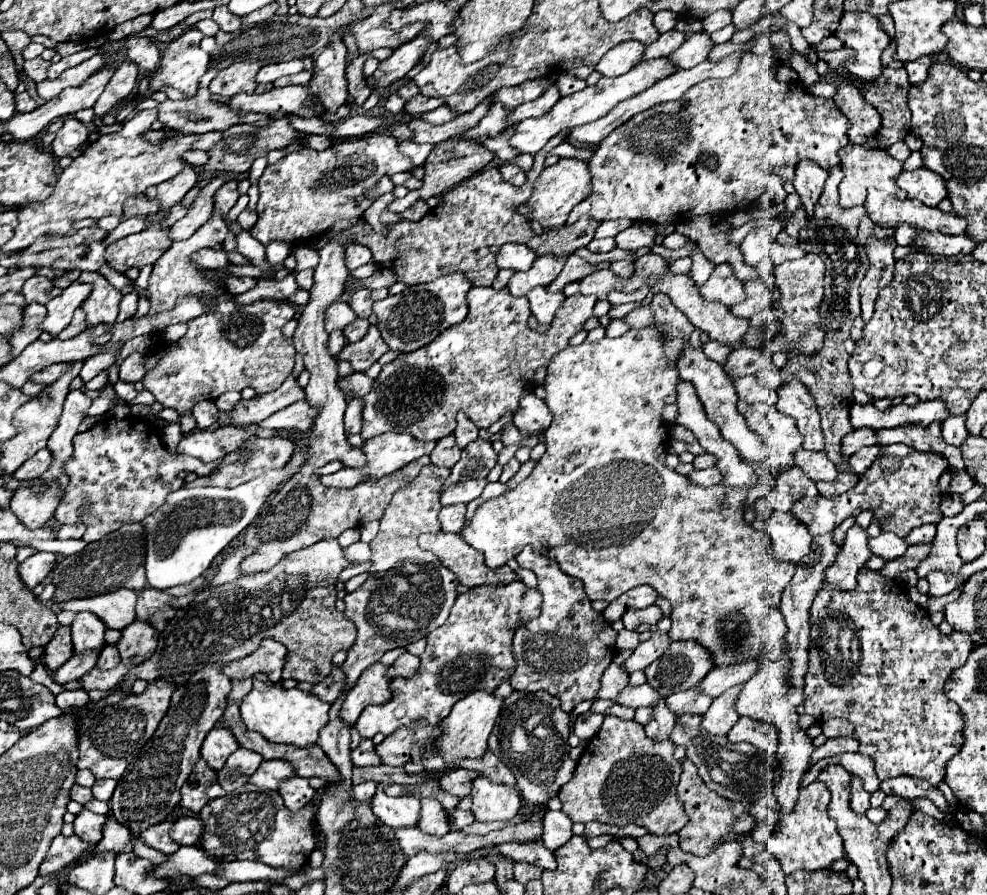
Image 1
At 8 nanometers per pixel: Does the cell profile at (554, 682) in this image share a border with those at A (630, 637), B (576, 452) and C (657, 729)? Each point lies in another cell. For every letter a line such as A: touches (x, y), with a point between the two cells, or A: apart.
A: touches (615, 641)
B: touches (558, 566)
C: apart

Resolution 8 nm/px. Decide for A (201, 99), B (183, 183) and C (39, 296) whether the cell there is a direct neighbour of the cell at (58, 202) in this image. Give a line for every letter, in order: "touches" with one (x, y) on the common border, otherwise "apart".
A: touches (151, 108)
B: touches (166, 179)
C: apart

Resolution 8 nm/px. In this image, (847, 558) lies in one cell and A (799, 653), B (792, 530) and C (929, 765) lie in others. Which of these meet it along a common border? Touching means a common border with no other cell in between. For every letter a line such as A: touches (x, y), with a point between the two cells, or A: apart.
A: touches (829, 566)
B: apart
C: touches (842, 589)

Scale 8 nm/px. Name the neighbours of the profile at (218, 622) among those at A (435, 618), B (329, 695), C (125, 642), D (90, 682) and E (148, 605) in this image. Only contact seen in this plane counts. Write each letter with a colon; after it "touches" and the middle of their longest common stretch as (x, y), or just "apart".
A: touches (355, 629)
B: touches (325, 676)
C: touches (151, 654)
D: touches (123, 678)
E: touches (168, 621)

